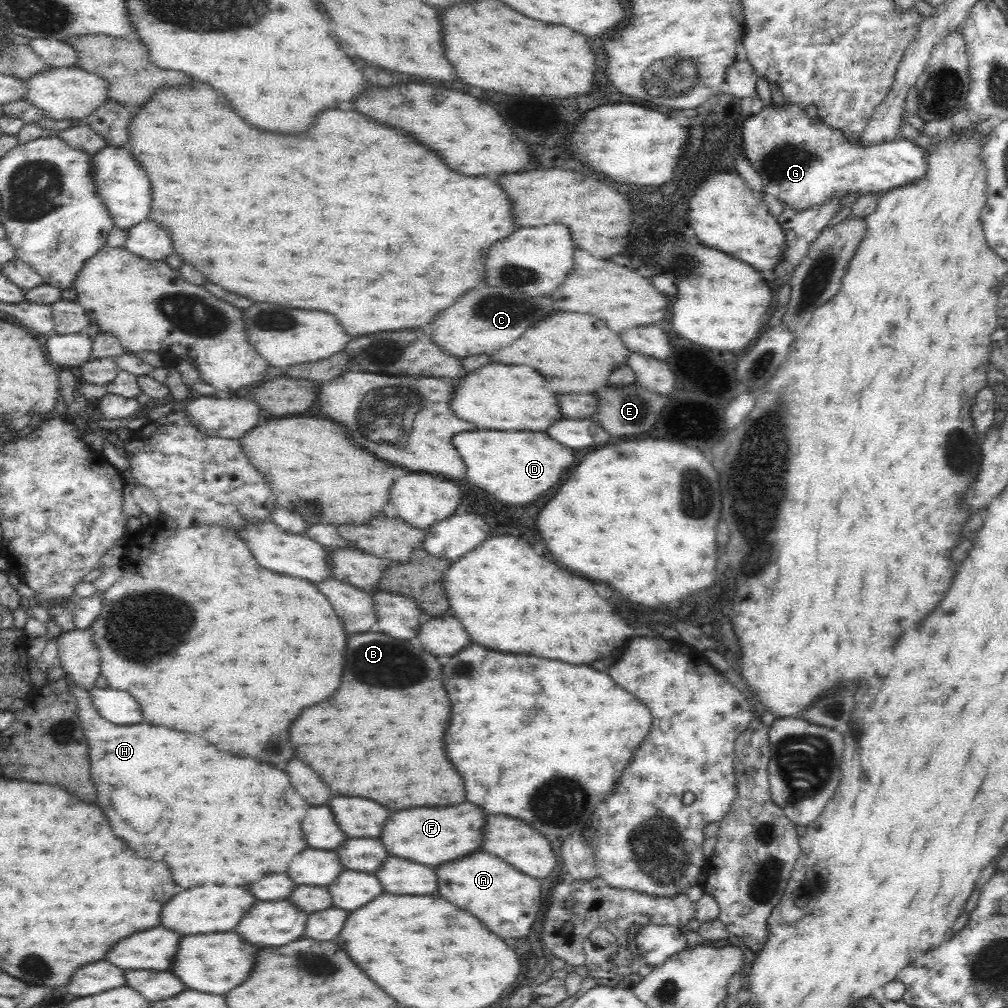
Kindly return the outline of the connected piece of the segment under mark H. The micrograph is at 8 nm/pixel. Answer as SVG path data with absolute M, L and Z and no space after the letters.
M63 680L66 691L76 702L77 716L90 756L90 776L98 790L100 810L110 820L112 832L118 834L118 838L122 838L134 852L140 852L144 858L162 860L170 866L176 894L208 884L226 888L246 886L247 890L250 882L256 882L266 874L286 872L294 856L307 847L300 822L308 812L308 804L290 786L284 772L268 764L256 764L252 758L238 758L218 752L216 746L204 738L200 738L198 746L182 732L162 726L115 726L98 715L86 689L78 689L72 686L72 681Z

